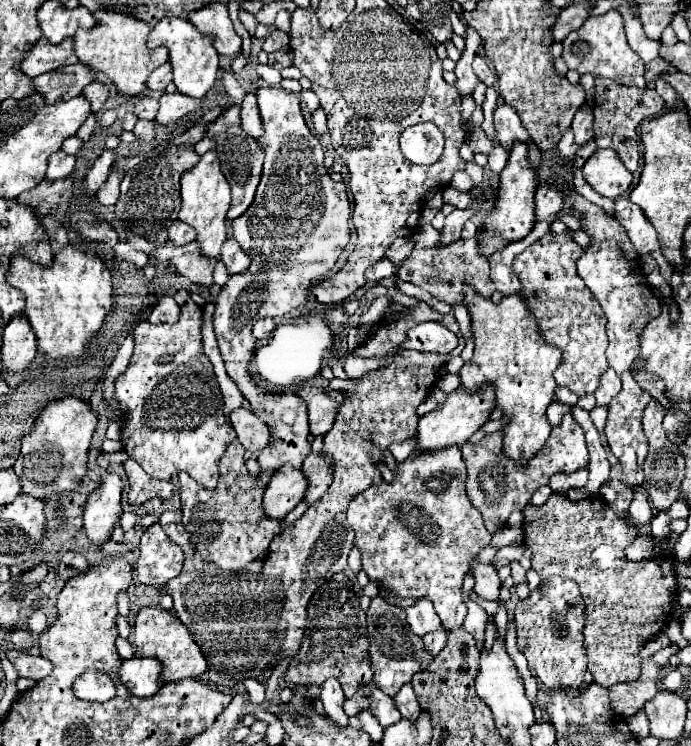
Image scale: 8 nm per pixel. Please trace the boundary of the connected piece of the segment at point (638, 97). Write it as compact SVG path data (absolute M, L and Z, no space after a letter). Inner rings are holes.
M596 79L596 95L594 95L594 141L598 149L614 149L618 157L624 161L624 167L634 173L638 169L638 125L642 119L650 119L664 109L662 97L646 87L628 87L612 79Z

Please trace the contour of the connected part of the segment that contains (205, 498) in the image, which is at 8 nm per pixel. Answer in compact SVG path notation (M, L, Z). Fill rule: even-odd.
M232 441L220 459L220 481L216 489L198 487L186 473L178 475L178 493L184 513L184 529L192 537L192 545L200 551L206 561L216 563L226 571L240 571L246 563L254 561L268 551L270 541L282 531L282 521L264 515L262 495L268 481L248 473L244 465L244 447L240 441Z

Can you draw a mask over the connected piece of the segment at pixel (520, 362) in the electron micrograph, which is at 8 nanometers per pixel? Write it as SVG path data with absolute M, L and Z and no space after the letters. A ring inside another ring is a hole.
M466 287L464 289L464 305L472 319L472 333L474 333L476 347L474 347L474 357L468 363L464 363L464 367L460 369L462 385L470 391L474 391L476 385L484 383L484 381L494 387L496 407L500 407L504 411L504 417L510 419L510 423L502 429L504 431L504 453L510 459L514 459L516 463L528 463L528 459L534 457L534 453L540 447L544 447L546 439L550 437L552 425L548 423L546 409L552 403L552 397L556 391L556 381L554 381L552 373L560 365L562 353L560 353L560 349L546 343L546 339L540 333L536 317L532 317L532 313L528 309L526 299L518 293L504 297L500 303L492 303L492 299L478 295L472 287Z

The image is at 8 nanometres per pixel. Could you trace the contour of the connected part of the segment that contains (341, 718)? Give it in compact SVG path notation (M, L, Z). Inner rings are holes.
M332 677L328 681L324 681L322 685L322 695L320 695L320 701L324 705L324 711L326 715L336 721L340 727L348 727L348 715L344 713L344 693L342 693L342 687L340 683Z

